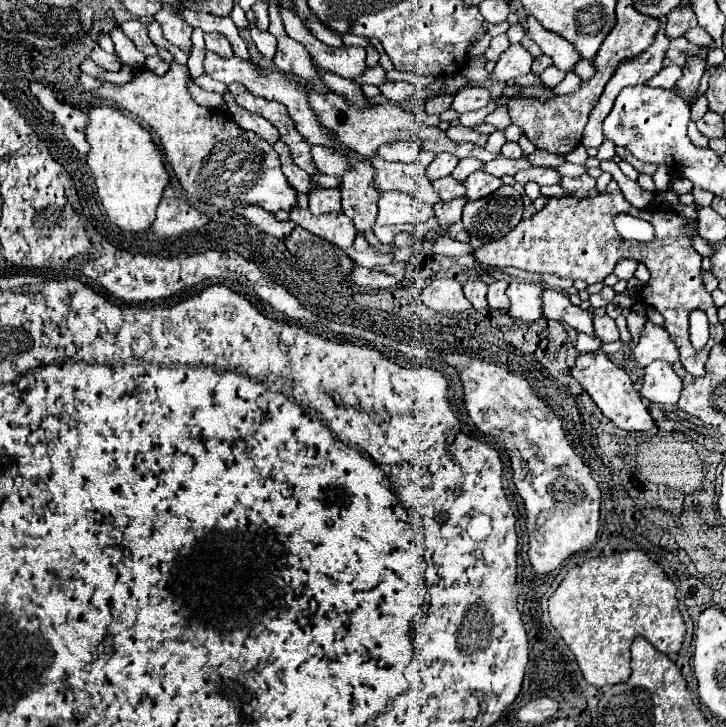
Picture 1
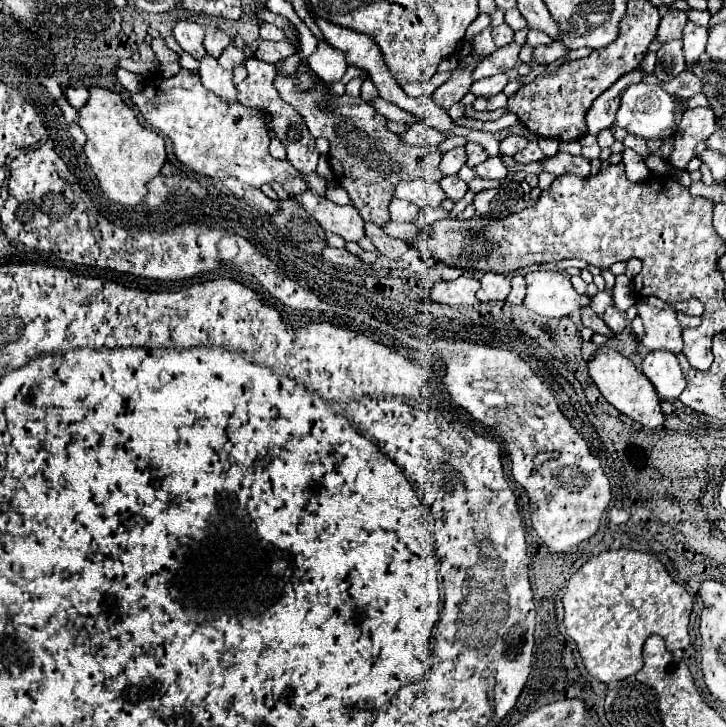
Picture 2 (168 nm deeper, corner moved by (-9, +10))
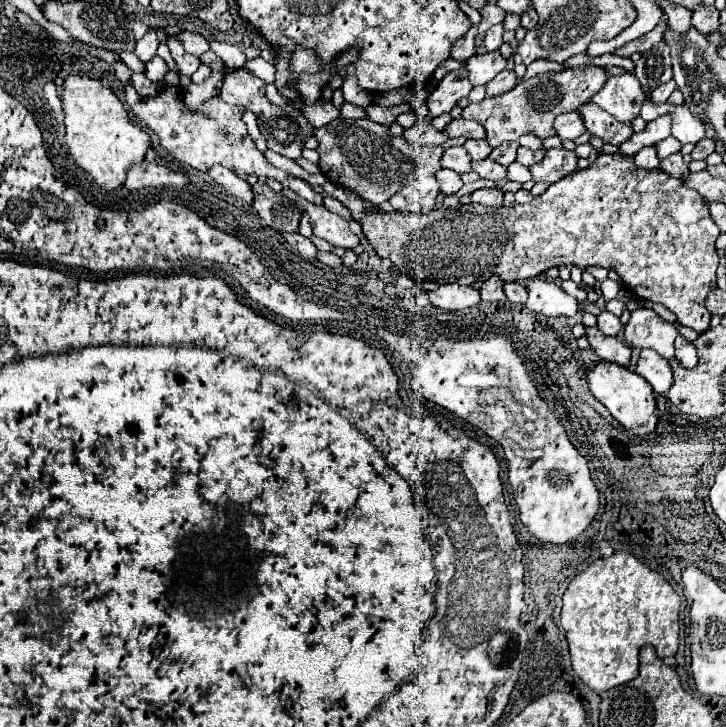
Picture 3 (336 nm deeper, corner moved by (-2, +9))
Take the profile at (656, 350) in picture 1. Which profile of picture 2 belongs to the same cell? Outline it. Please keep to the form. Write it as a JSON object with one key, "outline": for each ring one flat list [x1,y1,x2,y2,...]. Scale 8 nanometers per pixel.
{"outline":[[636,302,636,308,638,308,638,316,644,322,644,334,640,342,648,350,664,348,674,354,680,354,682,352,682,336,680,336,682,326,676,320,674,308,668,306,664,310,658,310,644,302]]}

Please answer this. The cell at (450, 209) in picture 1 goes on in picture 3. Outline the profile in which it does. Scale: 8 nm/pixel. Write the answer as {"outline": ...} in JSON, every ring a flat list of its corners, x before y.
{"outline":[[439,169,437,171,437,181,439,181,439,187,441,187,443,195,455,195,463,187,463,181,451,169]]}

